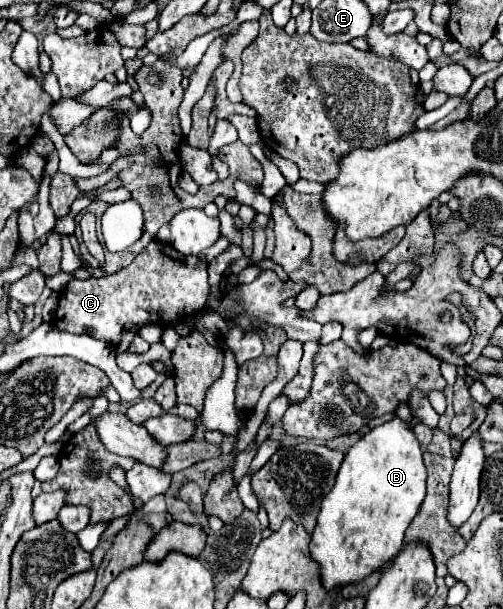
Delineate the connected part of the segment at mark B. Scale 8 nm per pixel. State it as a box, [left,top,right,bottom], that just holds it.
[310,417,426,591]

